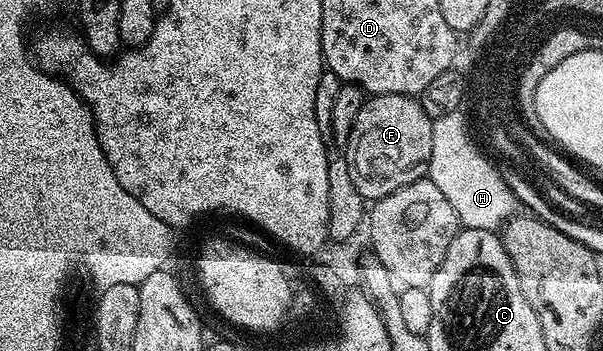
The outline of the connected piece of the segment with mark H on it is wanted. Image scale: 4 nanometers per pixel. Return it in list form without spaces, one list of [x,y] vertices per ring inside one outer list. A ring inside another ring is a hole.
[[[433,122],[432,139],[438,139],[438,143],[432,143],[427,178],[431,179],[434,185],[438,185],[438,189],[442,189],[446,201],[454,205],[454,213],[458,213],[464,227],[493,232],[503,228],[504,224],[517,214],[513,208],[512,195],[506,190],[506,183],[493,174],[491,167],[488,167],[484,160],[479,161],[476,151],[471,152],[471,148],[462,147],[456,149],[452,147],[452,137],[446,139],[438,133],[438,125]]]

